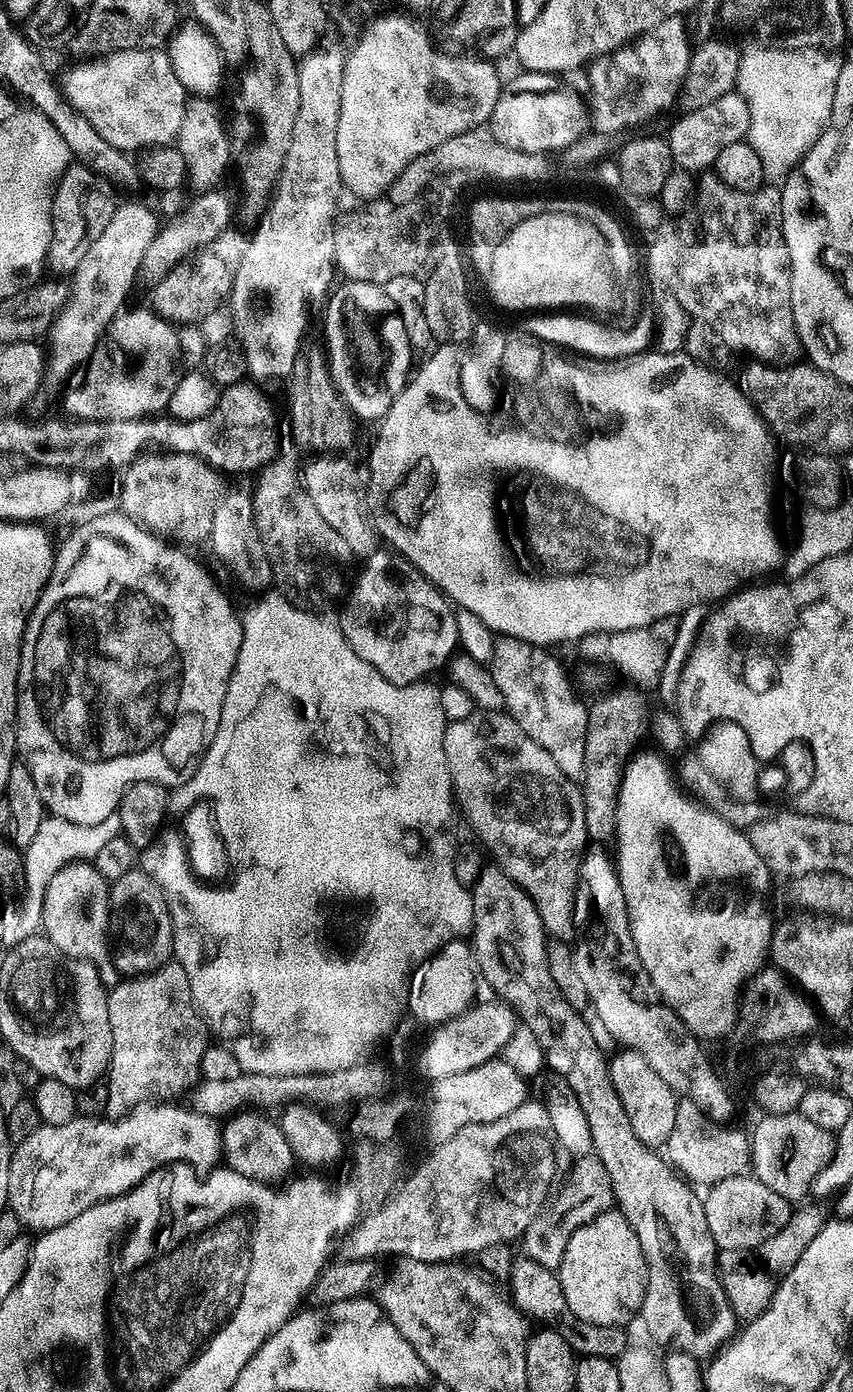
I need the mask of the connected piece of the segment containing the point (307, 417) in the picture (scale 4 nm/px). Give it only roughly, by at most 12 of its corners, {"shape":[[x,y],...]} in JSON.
{"shape":[[305,343],[288,388],[292,440],[344,454],[354,418],[325,351]]}

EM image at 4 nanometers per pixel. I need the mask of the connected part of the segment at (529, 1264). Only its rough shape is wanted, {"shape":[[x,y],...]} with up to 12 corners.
{"shape":[[520,1258],[506,1281],[529,1321],[554,1326],[577,1357],[616,1360],[618,1326],[582,1322],[553,1269]]}

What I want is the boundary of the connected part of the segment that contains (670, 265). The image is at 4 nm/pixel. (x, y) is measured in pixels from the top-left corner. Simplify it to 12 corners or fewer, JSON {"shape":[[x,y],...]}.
{"shape":[[701,175],[646,260],[733,353],[801,355],[779,187]]}

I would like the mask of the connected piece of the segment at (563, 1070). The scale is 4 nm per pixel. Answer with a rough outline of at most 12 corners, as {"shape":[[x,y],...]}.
{"shape":[[500,867],[470,947],[566,1078],[638,1234],[638,1316],[715,1357],[738,1317],[697,1189],[638,1142],[591,1026],[550,978],[544,923]]}

